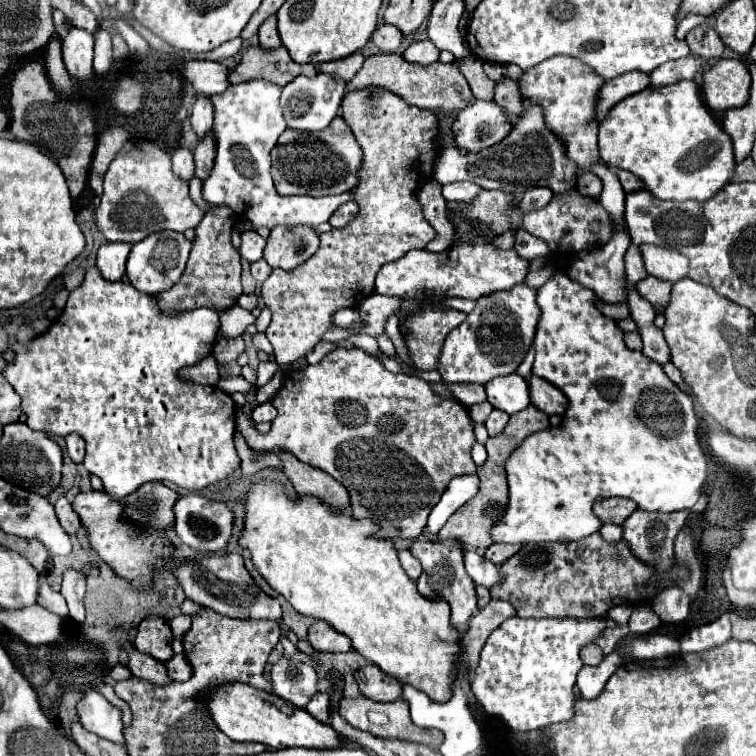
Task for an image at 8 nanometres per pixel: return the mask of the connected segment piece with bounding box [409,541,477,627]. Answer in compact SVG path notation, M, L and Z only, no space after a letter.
M413 541L409 551L421 561L423 573L431 573L435 569L435 581L417 581L419 593L429 599L445 599L451 605L451 623L463 625L477 611L477 593L475 583L467 577L463 565L463 545L457 541Z

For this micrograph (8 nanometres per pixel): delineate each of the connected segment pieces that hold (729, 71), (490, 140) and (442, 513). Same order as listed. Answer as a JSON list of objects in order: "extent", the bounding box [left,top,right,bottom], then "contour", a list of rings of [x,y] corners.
[{"extent":[703,59,751,113],"contour":[[[719,59],[707,73],[703,73],[703,99],[715,113],[741,107],[749,101],[751,75],[745,61]]]},{"extent":[453,99,511,153],"contour":[[[473,99],[459,111],[453,123],[455,143],[459,149],[477,153],[499,143],[511,131],[511,123],[495,101]]]},{"extent":[427,475,480,535],"contour":[[[465,475],[465,477],[457,477],[453,479],[445,493],[443,499],[439,501],[439,505],[431,511],[429,515],[429,523],[427,523],[427,531],[437,535],[439,529],[447,523],[447,519],[465,503],[471,499],[471,495],[476,494],[476,488],[479,488],[480,480],[477,475]]]}]

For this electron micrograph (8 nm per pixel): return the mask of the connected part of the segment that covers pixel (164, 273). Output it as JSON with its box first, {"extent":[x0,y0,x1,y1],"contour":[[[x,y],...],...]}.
{"extent":[127,231,191,295],"contour":[[[177,231],[153,233],[151,237],[145,237],[143,241],[131,247],[131,253],[127,259],[127,277],[137,291],[143,291],[147,295],[157,295],[161,291],[167,291],[179,281],[185,269],[189,251],[191,251],[191,241],[187,241],[183,233],[177,233]]]}

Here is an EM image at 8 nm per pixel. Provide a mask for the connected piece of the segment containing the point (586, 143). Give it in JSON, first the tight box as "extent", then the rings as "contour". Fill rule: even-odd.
{"extent":[519,57,605,171],"contour":[[[551,57],[533,69],[527,69],[521,79],[519,87],[525,99],[531,99],[539,103],[545,111],[545,123],[547,127],[557,133],[561,139],[565,139],[567,155],[585,171],[589,171],[591,163],[595,163],[599,157],[597,149],[597,123],[595,123],[595,101],[597,93],[605,81],[591,73],[591,69],[571,57]]]}

